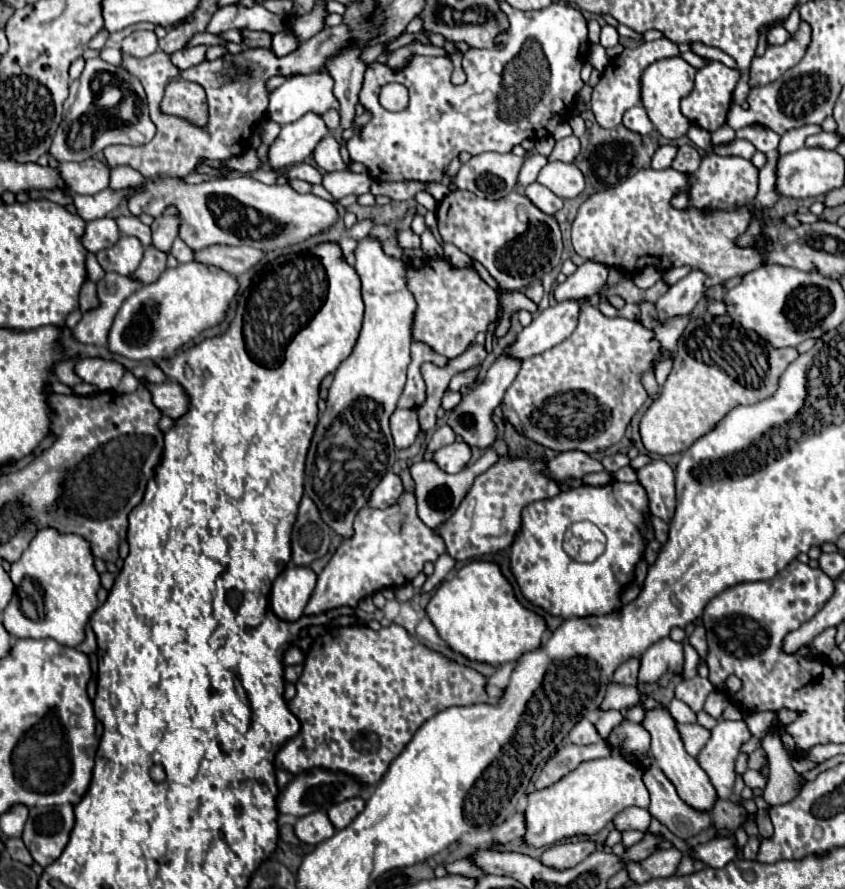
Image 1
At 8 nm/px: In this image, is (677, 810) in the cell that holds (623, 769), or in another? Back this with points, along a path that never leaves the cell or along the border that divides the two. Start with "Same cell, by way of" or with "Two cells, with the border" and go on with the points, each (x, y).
Two cells, with the border (648, 809), (650, 794), (647, 790), (647, 785), (643, 782), (643, 774), (645, 774), (645, 770), (648, 770), (655, 764)

